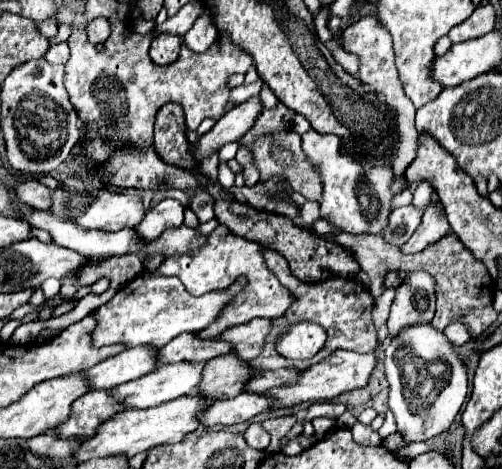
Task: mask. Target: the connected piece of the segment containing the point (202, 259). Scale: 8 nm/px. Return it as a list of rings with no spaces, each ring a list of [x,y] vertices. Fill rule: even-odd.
[[[218,226],[214,232],[220,234],[220,230],[224,230],[224,234],[228,234],[228,238],[224,238],[224,242],[220,242],[220,238],[212,238],[212,242],[208,242],[208,246],[204,246],[204,250],[200,250],[200,254],[192,254],[192,258],[168,258],[158,268],[160,274],[178,276],[180,282],[184,284],[184,288],[188,292],[192,292],[192,296],[202,296],[204,292],[210,292],[210,290],[228,288],[238,276],[248,278],[248,286],[242,290],[242,294],[238,294],[228,304],[228,308],[220,314],[220,318],[212,326],[208,326],[208,330],[200,332],[200,334],[208,334],[208,338],[218,336],[232,326],[246,324],[252,318],[280,318],[294,304],[294,296],[264,266],[264,260],[260,256],[262,246],[258,242],[252,242],[252,240],[246,240],[246,238],[240,238],[232,232],[228,232],[228,228],[224,228],[224,226]]]

